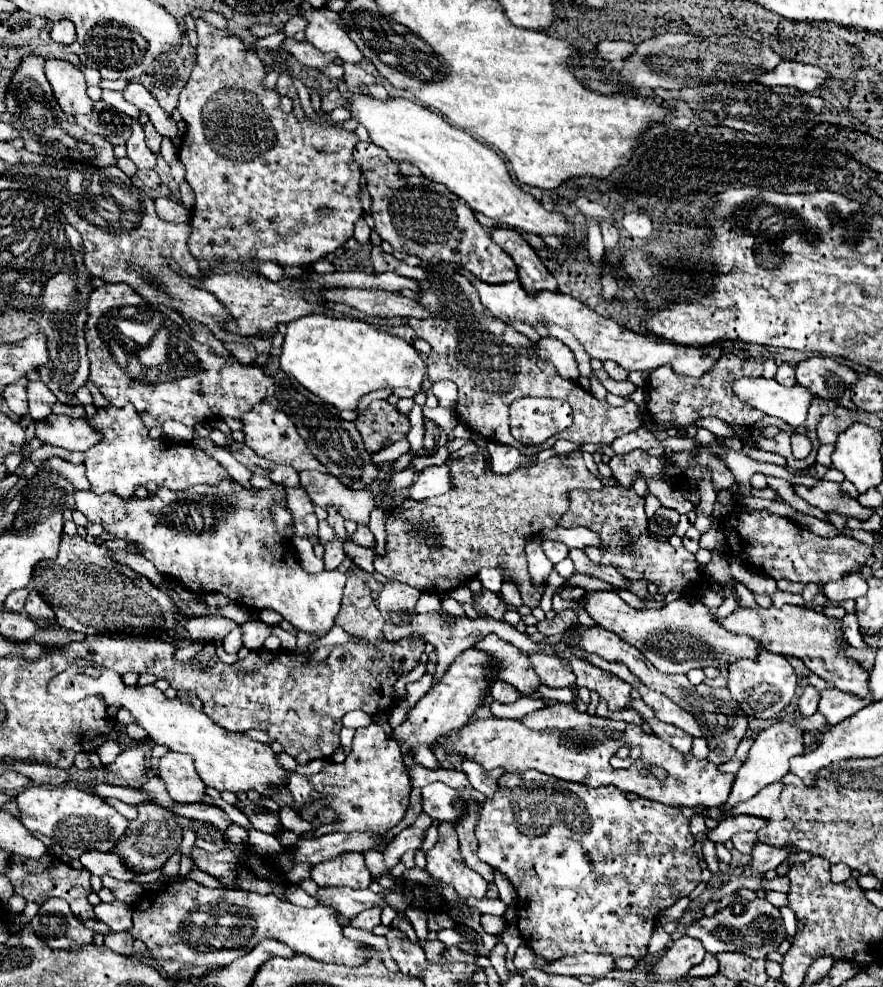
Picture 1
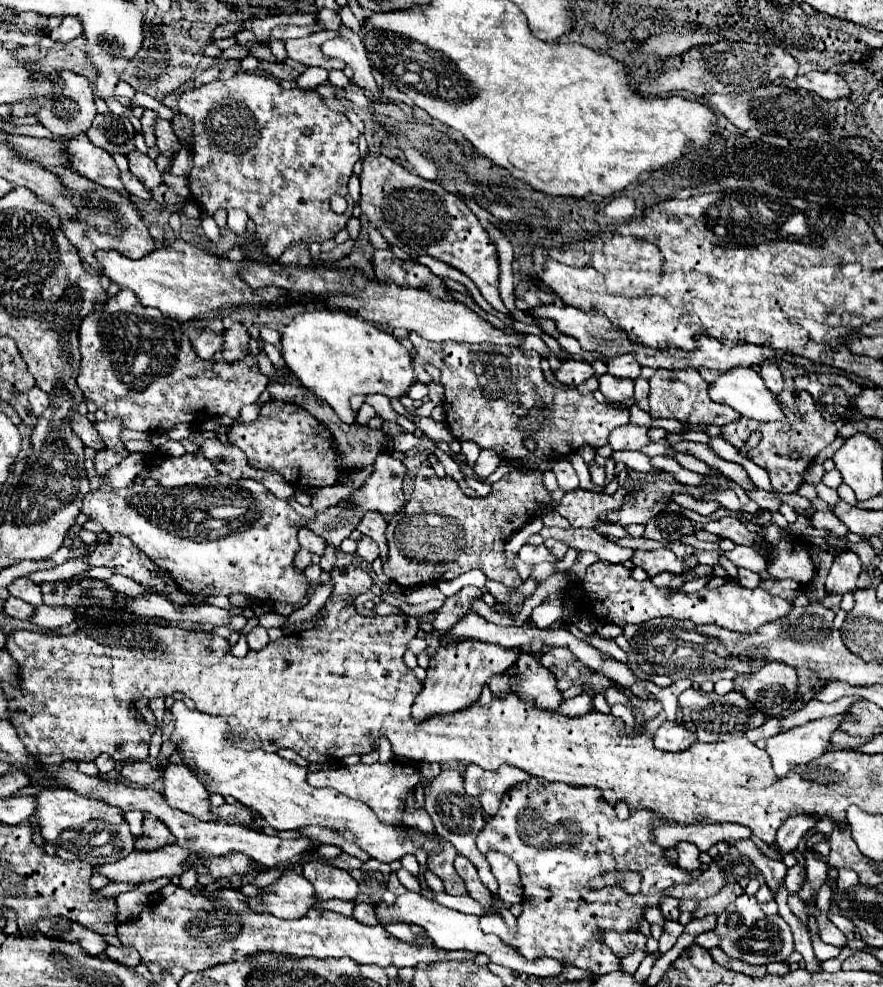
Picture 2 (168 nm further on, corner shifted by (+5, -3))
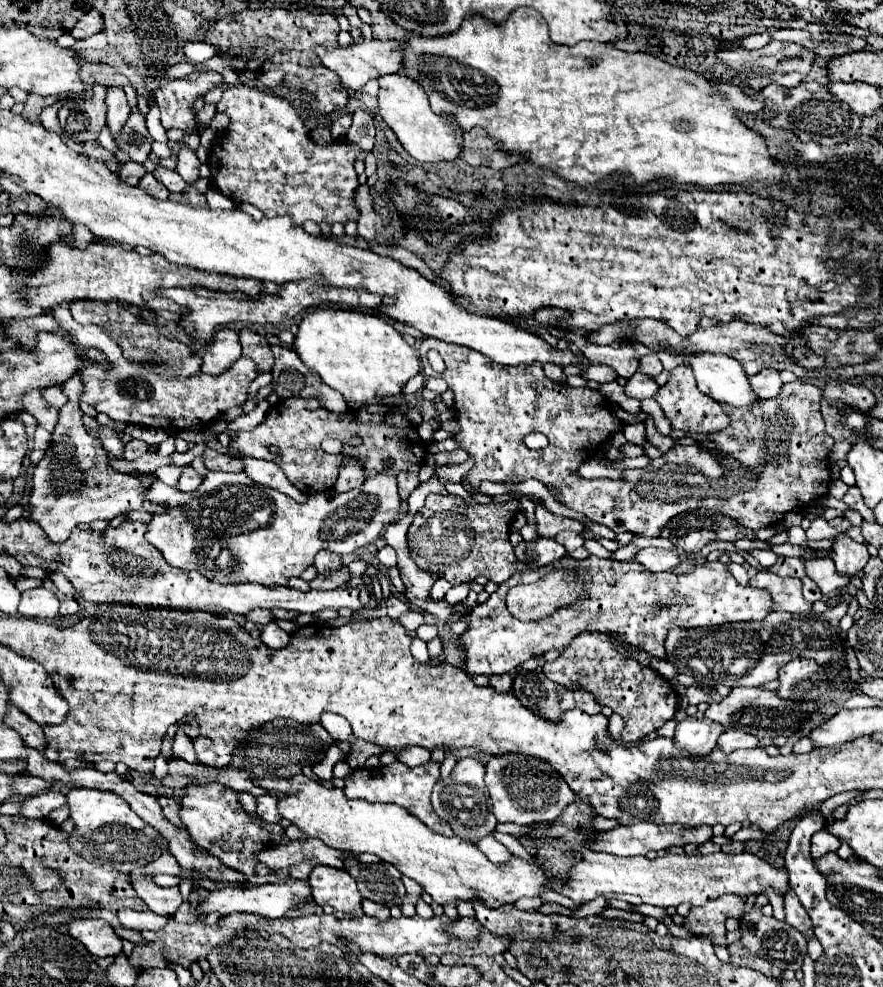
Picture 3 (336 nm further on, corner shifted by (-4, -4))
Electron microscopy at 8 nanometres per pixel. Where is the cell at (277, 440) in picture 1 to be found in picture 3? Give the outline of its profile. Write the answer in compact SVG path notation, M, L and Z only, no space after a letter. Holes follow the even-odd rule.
M286 398L278 400L266 414L264 422L258 424L250 432L236 432L230 438L230 448L236 450L240 456L248 458L262 458L276 462L292 486L296 486L304 494L316 494L326 492L334 486L338 478L338 468L344 464L344 454L328 454L320 448L320 442L324 438L338 438L340 442L346 442L350 436L360 436L364 440L362 446L352 448L346 446L348 452L356 452L360 456L368 456L360 460L366 478L376 474L394 474L398 478L400 486L400 498L406 500L410 492L420 484L418 472L426 458L428 444L418 436L416 426L406 418L408 410L416 410L416 406L396 406L396 404L362 404L358 408L348 408L344 416L332 414L324 410L324 406L316 398ZM270 446L278 448L278 454L270 452ZM392 458L394 466L392 472L384 466L384 460Z

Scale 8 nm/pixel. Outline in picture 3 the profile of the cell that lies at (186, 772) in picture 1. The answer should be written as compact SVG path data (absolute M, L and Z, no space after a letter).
M206 784L206 786L188 786L186 796L180 808L182 824L188 828L192 840L202 846L206 852L218 856L228 868L242 874L272 874L268 866L256 860L256 852L270 846L272 832L262 828L252 820L252 816L242 808L238 794L222 784Z

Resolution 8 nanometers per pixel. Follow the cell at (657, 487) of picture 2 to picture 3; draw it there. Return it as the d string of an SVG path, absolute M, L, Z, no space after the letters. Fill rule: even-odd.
M424 338L424 340L420 342L420 348L418 348L418 350L420 350L420 358L422 358L422 362L424 362L424 372L426 372L428 376L436 376L436 372L430 368L430 364L428 364L428 360L426 360L426 352L428 352L428 350L438 350L440 356L444 358L444 362L446 362L446 370L444 370L440 376L448 382L448 388L452 388L454 394L456 394L454 410L456 410L458 422L460 422L460 426L462 426L462 430L454 436L454 440L456 440L458 446L460 446L462 450L466 450L468 456L474 460L474 466L466 472L466 476L464 476L462 480L468 482L468 484L472 486L474 492L478 492L482 480L490 480L490 482L524 482L524 480L536 478L536 480L540 480L546 488L554 488L554 490L558 492L556 500L558 500L560 504L564 504L564 506L568 506L568 508L572 508L572 510L584 514L588 520L600 522L600 524L608 526L610 530L614 530L616 534L618 534L618 532L632 532L632 534L636 534L636 536L646 536L646 538L656 538L656 536L660 536L660 532L662 532L662 528L666 526L666 522L672 520L676 514L682 514L682 512L686 512L686 510L700 510L700 508L706 508L706 510L712 510L712 512L728 514L730 518L734 518L734 520L740 522L742 526L752 528L752 530L760 530L760 528L768 528L770 524L778 524L778 522L782 520L782 516L788 514L788 512L794 512L794 510L796 510L796 512L804 512L810 504L818 502L818 498L824 498L824 496L828 494L828 486L830 486L830 482L832 482L830 472L828 472L828 468L830 468L828 454L830 454L830 450L832 450L832 446L834 446L834 440L832 440L832 436L826 434L826 430L824 430L824 420L822 420L822 414L820 414L822 390L820 390L818 386L810 384L810 382L796 380L796 382L784 384L784 386L780 388L780 394L778 394L776 398L760 400L760 402L756 402L756 406L754 406L752 410L736 410L736 406L722 406L722 410L724 410L724 412L728 414L728 418L730 418L728 428L724 428L724 430L720 430L720 432L708 434L708 438L702 440L702 442L698 442L698 444L676 446L676 458L656 458L656 460L652 460L646 468L626 470L626 472L622 474L622 480L613 481L602 478L585 480L577 475L576 470L578 470L578 464L580 464L582 460L586 460L586 456L590 456L590 452L592 452L596 446L600 446L602 440L608 440L608 436L612 436L618 428L622 428L622 422L614 418L614 414L612 414L612 410L610 410L610 404L608 404L606 400L602 400L602 396L600 396L598 390L592 390L592 388L572 388L572 386L568 386L568 384L554 384L552 380L548 380L548 378L544 376L544 370L542 370L540 364L534 364L534 366L500 366L500 364L490 362L484 354L480 354L480 352L476 352L476 350L468 350L468 348L456 346L456 344L446 344L446 342L440 342L440 340L436 340L436 338ZM530 432L542 432L542 434L546 434L546 436L548 436L548 446L542 448L542 450L530 450L530 448L526 448L524 436L530 434Z

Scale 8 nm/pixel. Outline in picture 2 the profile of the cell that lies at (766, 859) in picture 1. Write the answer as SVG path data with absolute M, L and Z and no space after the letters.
M799 815L799 817L791 817L779 831L777 831L777 845L779 845L779 853L787 855L791 851L795 851L797 843L803 839L803 835L815 825L815 817L811 815Z

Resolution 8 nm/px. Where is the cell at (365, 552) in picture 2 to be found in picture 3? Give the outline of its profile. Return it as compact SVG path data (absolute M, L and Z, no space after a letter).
M384 546L380 552L378 552L378 560L384 568L394 568L396 566L396 552L390 548L390 546Z

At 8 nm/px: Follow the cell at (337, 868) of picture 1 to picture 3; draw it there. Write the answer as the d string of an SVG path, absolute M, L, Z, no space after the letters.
M316 866L310 872L308 884L312 888L312 900L334 918L360 918L362 896L356 888L354 878L346 870L332 866Z

